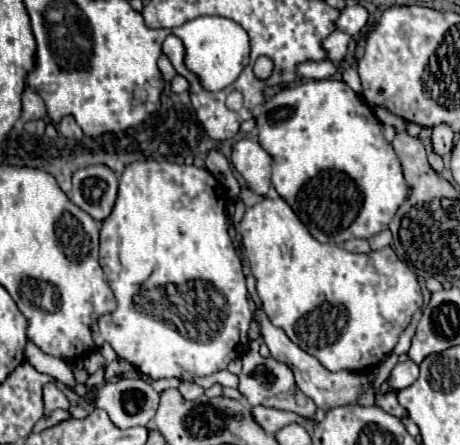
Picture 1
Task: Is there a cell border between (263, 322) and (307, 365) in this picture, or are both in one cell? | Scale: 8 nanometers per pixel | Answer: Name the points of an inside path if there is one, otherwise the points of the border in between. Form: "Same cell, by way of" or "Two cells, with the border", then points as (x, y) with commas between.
Same cell, by way of (283, 349)

